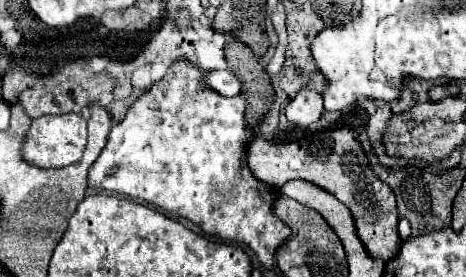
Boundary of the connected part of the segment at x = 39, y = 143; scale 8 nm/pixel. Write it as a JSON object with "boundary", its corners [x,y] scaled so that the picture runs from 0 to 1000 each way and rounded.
{"boundary":[[[174,412],[88,419],[75,426],[62,491],[49,513],[49,563],[62,592],[84,606],[135,606],[165,585],[187,520],[187,433]]]}

